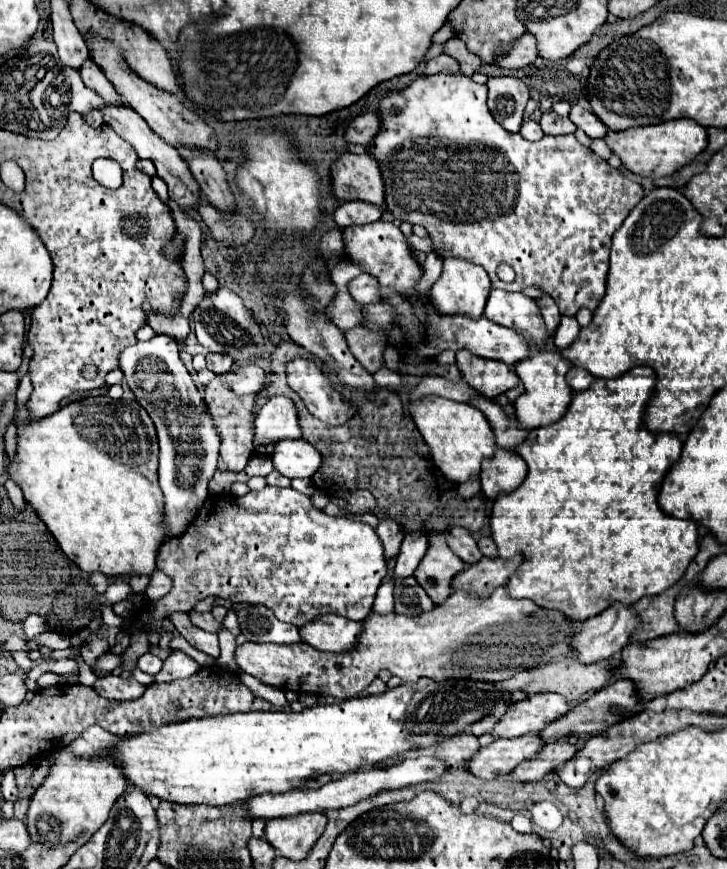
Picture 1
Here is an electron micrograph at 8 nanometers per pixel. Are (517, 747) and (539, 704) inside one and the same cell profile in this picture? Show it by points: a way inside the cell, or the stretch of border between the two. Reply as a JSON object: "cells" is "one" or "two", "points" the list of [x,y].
{"cells":"two","points":[[480,745],[488,745],[488,743],[491,743],[493,740],[498,740],[501,738],[514,738],[523,736],[523,734],[538,733]]}

